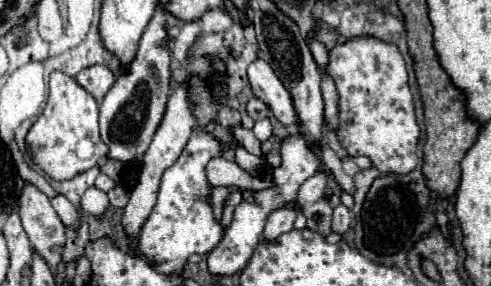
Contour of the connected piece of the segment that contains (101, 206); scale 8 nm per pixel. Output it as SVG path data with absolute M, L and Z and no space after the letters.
M88 188L86 194L81 198L81 210L96 218L102 218L104 212L108 210L108 206L110 206L110 202L108 202L106 192L102 192L98 188Z

